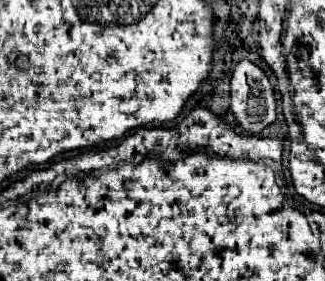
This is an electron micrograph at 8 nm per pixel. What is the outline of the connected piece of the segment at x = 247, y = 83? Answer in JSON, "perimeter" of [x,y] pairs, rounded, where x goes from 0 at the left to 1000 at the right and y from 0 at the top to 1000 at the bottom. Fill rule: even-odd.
{"perimeter":[[[748,210],[711,274],[711,402],[748,473],[797,480],[846,431],[846,331],[815,260]]]}

